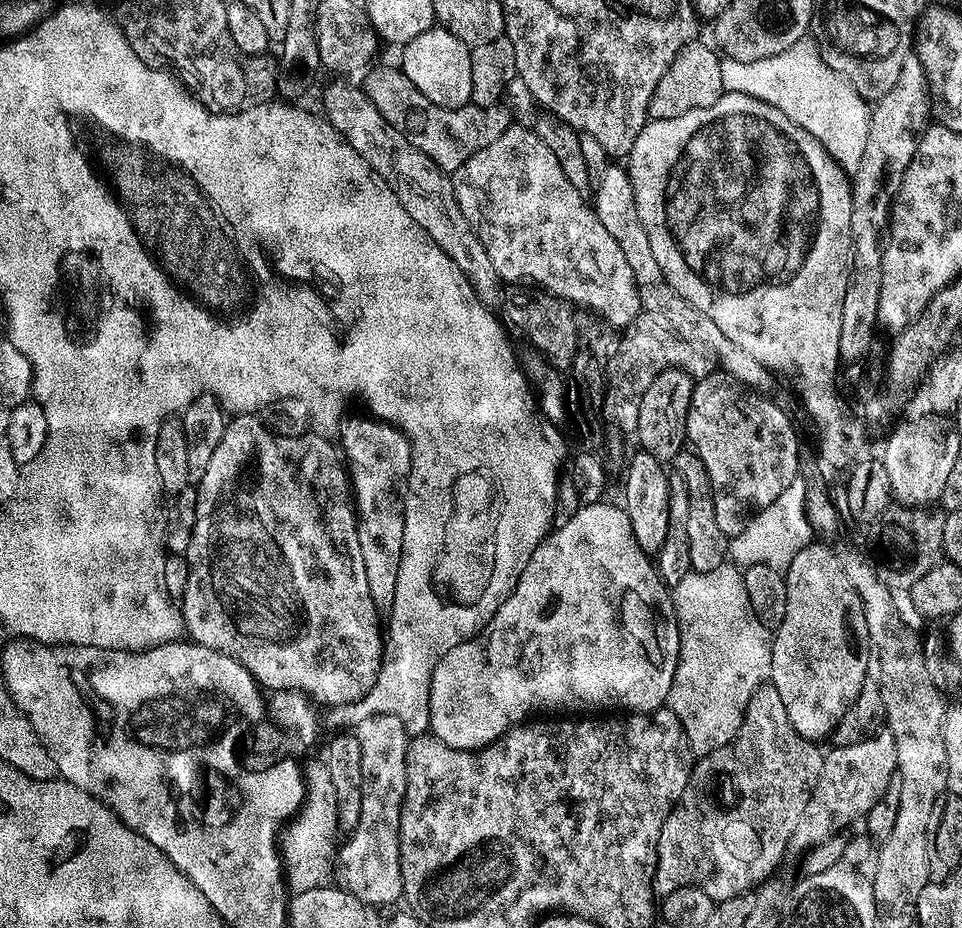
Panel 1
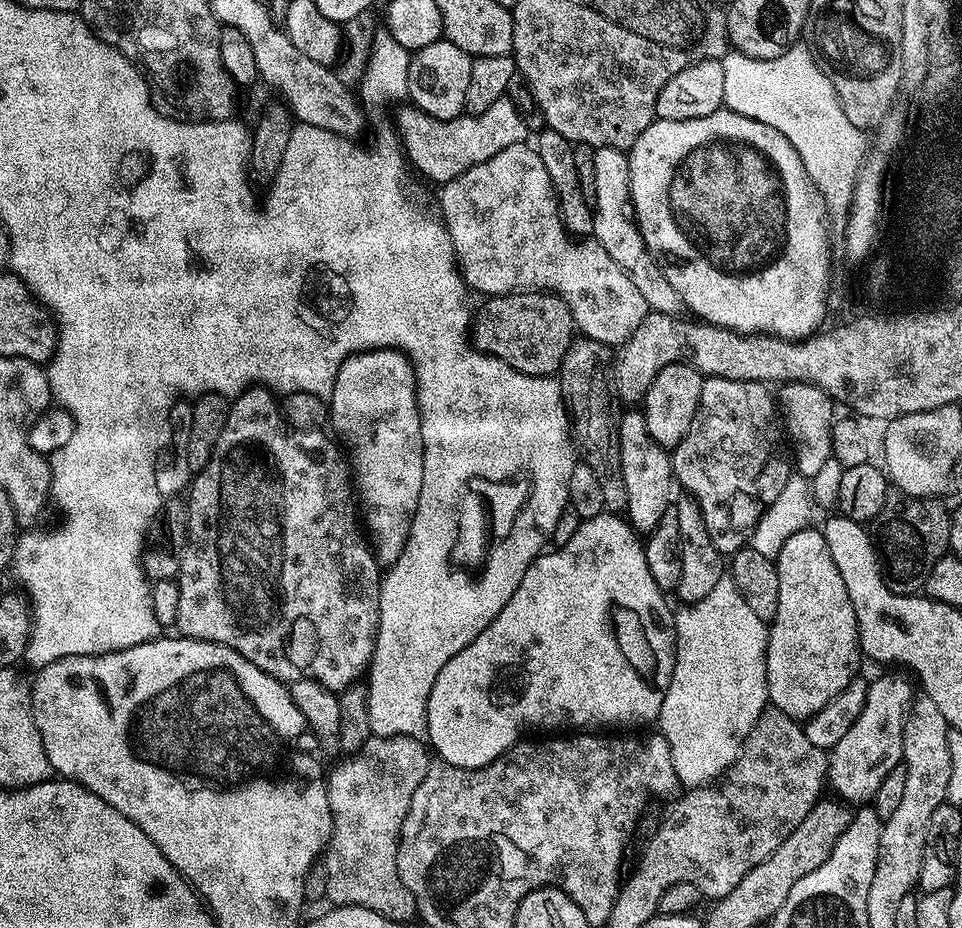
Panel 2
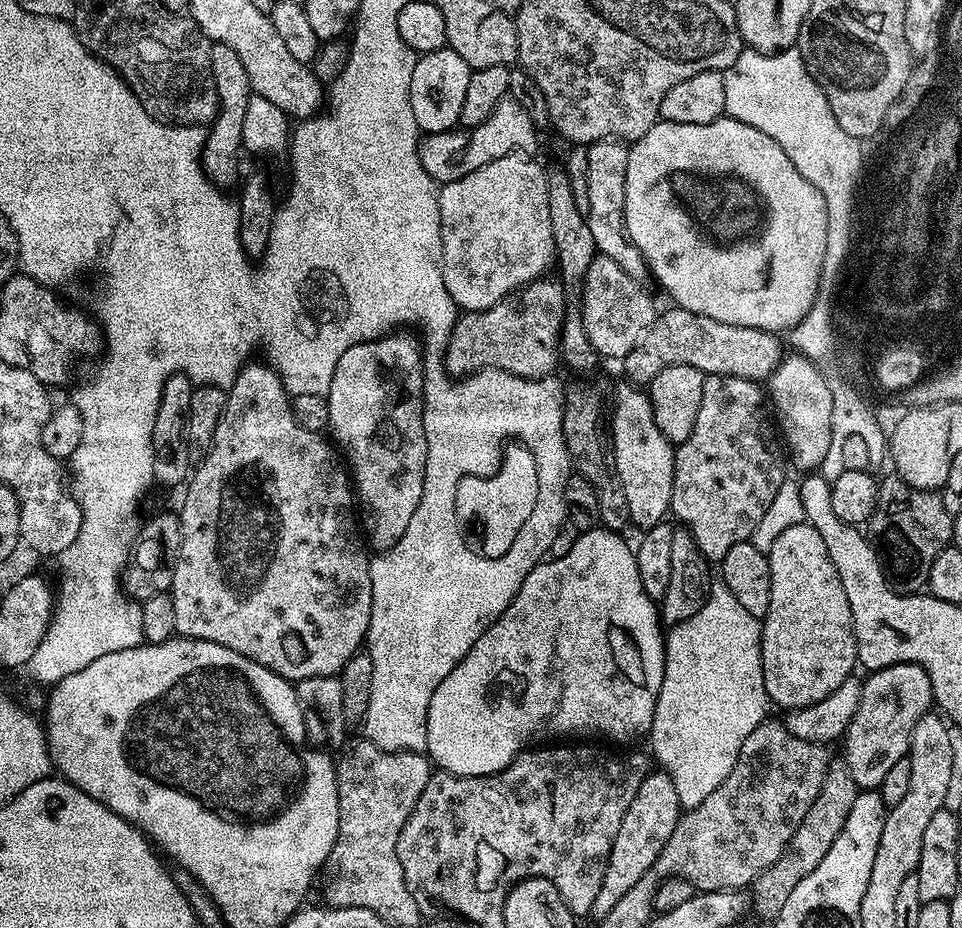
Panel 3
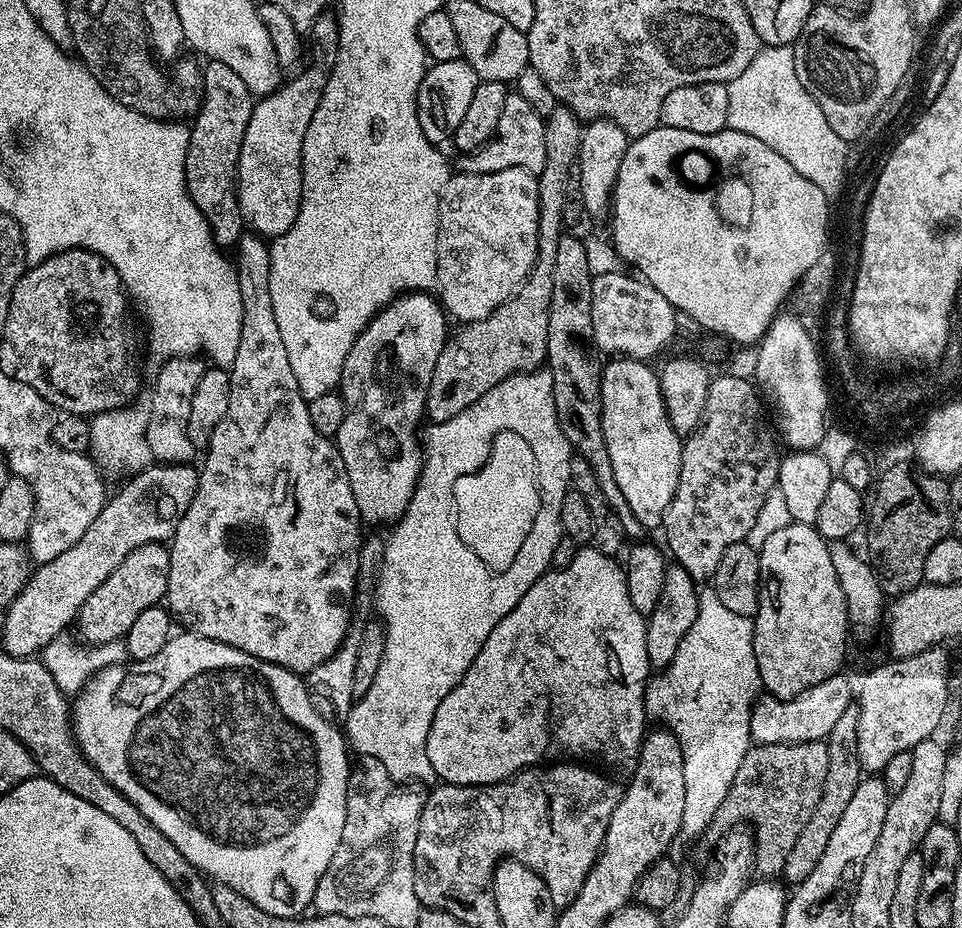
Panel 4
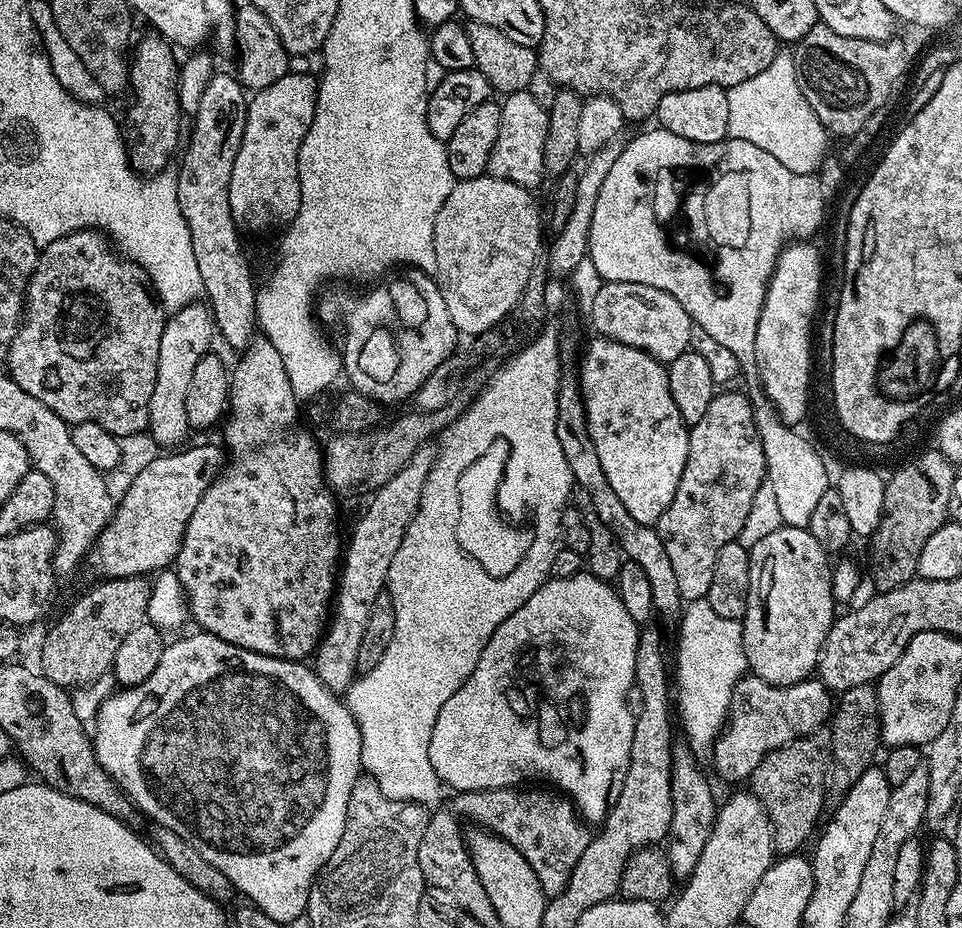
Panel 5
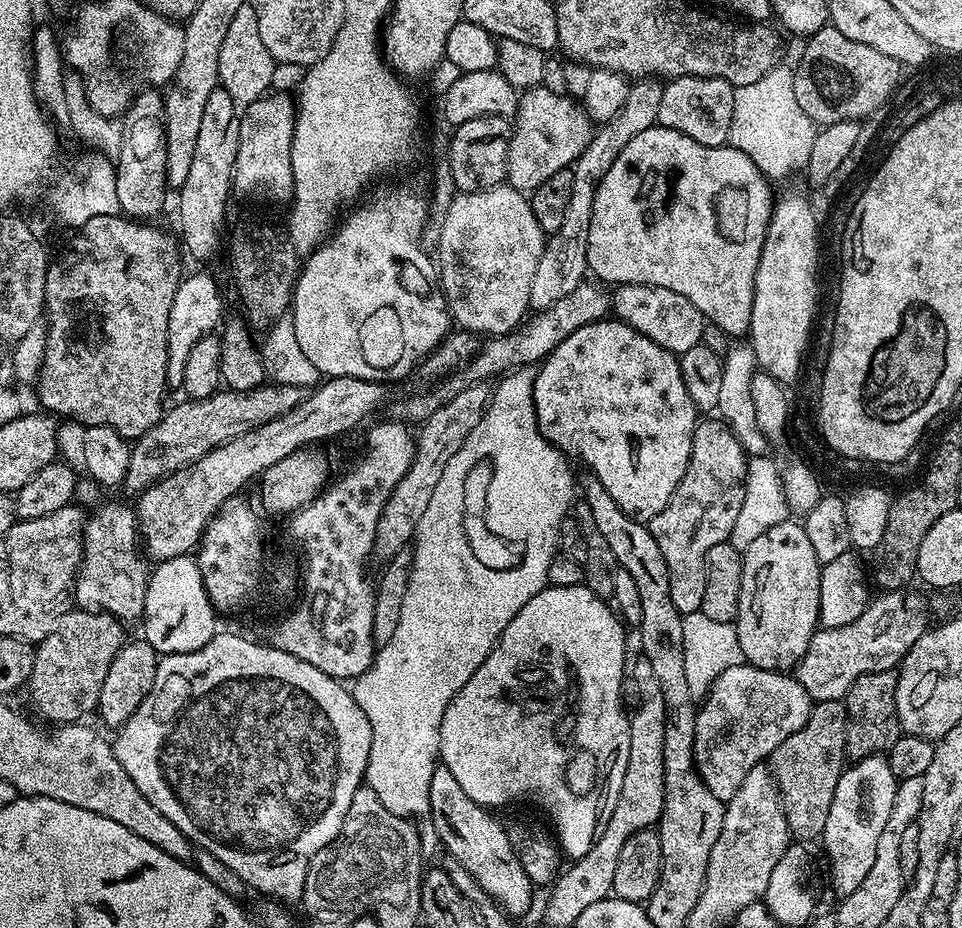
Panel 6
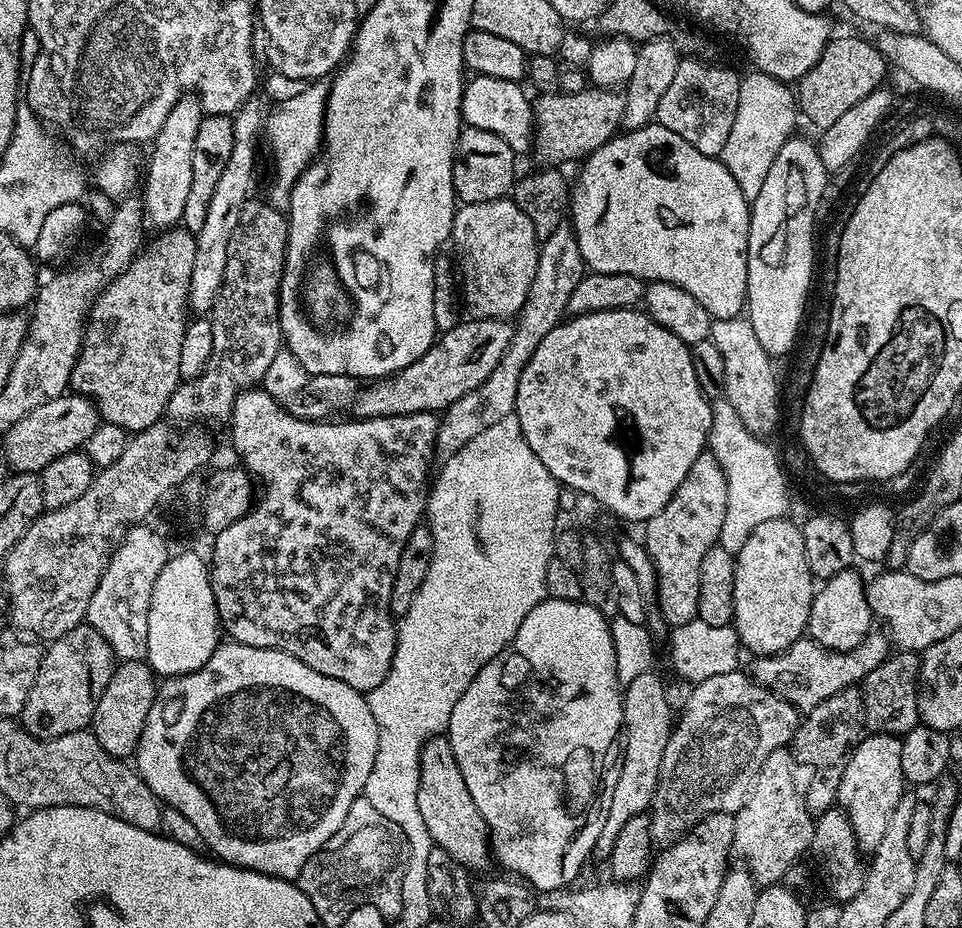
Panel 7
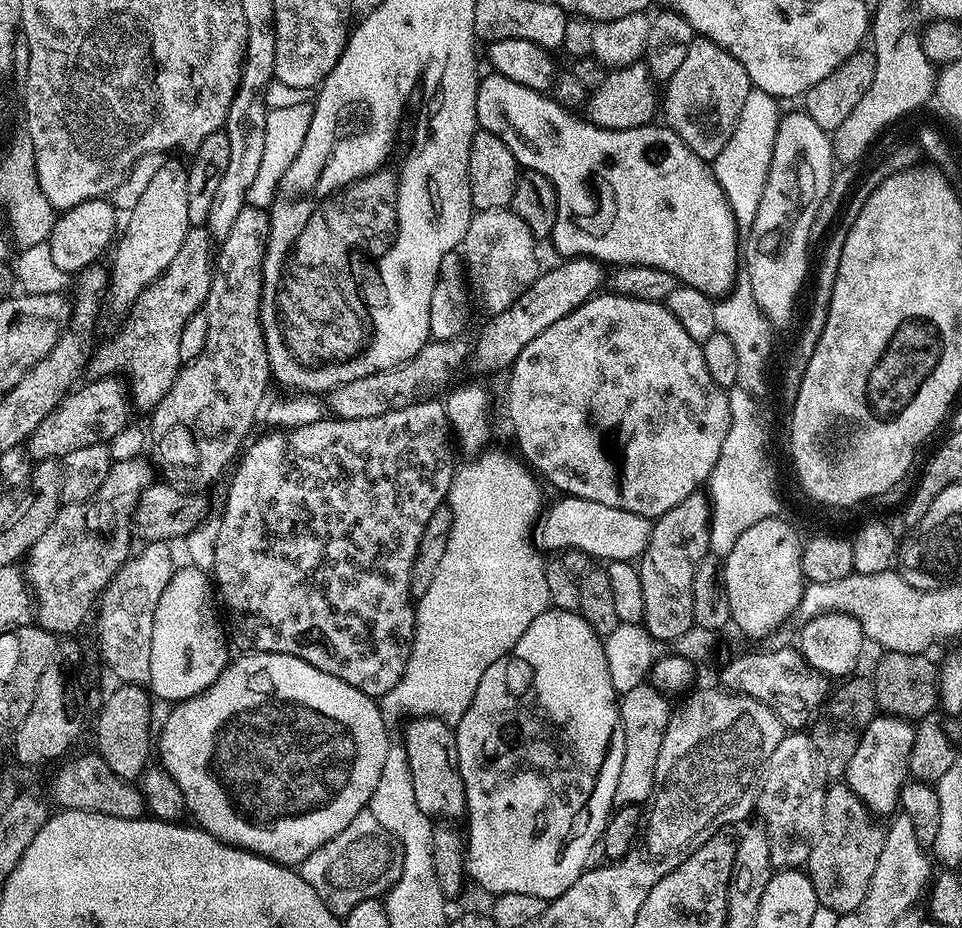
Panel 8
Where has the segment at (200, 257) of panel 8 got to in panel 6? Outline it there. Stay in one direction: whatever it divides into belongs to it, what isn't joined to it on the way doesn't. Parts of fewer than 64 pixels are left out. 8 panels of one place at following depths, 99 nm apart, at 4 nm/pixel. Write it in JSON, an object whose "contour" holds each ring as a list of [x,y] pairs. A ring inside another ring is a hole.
{"contour":[[[98,214],[94,218],[90,218],[86,223],[79,225],[76,237],[73,238],[72,241],[68,244],[68,249],[65,250],[64,253],[61,254],[60,257],[53,259],[48,266],[48,273],[46,274],[46,294],[44,295],[44,311],[46,313],[46,331],[48,333],[48,337],[46,338],[46,354],[44,355],[44,361],[42,362],[42,366],[40,367],[40,374],[38,379],[35,381],[34,389],[36,388],[36,392],[40,395],[40,404],[41,409],[47,410],[49,413],[55,414],[57,417],[63,418],[63,416],[69,416],[72,420],[77,420],[80,423],[80,426],[87,426],[93,424],[94,426],[110,426],[114,430],[118,430],[123,434],[124,439],[129,442],[135,442],[139,440],[142,434],[146,434],[146,430],[150,430],[155,426],[156,423],[163,417],[166,411],[166,403],[164,404],[164,395],[170,392],[168,386],[168,346],[167,346],[167,338],[168,331],[170,330],[170,302],[174,302],[174,294],[178,290],[178,286],[180,285],[182,279],[182,271],[180,272],[180,256],[181,253],[178,251],[176,253],[176,248],[172,245],[172,240],[167,236],[164,232],[159,232],[156,228],[147,228],[147,223],[137,222],[132,218],[125,218],[123,215],[117,214],[115,216],[111,216],[110,214]]]}

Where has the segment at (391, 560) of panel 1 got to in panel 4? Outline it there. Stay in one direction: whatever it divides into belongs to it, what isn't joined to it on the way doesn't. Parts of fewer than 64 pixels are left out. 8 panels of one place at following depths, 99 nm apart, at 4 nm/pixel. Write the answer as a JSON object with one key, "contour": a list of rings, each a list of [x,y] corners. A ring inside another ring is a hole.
{"contour":[[[407,291],[396,297],[392,303],[380,309],[379,314],[373,318],[369,324],[364,327],[362,334],[354,342],[354,346],[350,350],[350,354],[346,358],[346,362],[342,366],[342,374],[340,375],[340,383],[338,391],[344,397],[345,414],[342,426],[338,426],[334,443],[340,452],[342,462],[346,466],[346,474],[350,478],[350,490],[354,490],[354,502],[358,502],[358,510],[360,511],[361,521],[365,525],[368,524],[388,524],[400,519],[404,515],[404,511],[408,508],[408,503],[413,494],[416,493],[416,484],[420,481],[420,471],[424,469],[424,453],[422,447],[422,436],[416,431],[420,428],[420,419],[423,421],[426,416],[428,407],[428,387],[430,386],[430,378],[434,374],[434,362],[438,362],[438,354],[442,354],[446,341],[449,339],[448,332],[449,321],[446,319],[446,313],[437,297],[429,294],[427,291],[414,292]]]}

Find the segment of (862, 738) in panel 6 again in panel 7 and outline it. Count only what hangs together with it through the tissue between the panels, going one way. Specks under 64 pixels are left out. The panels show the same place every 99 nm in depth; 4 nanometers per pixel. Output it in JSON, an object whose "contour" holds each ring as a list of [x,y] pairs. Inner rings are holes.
{"contour":[[[893,651],[859,685],[864,699],[864,727],[869,733],[885,732],[903,737],[920,723],[916,690],[920,679],[920,656],[915,652]]]}

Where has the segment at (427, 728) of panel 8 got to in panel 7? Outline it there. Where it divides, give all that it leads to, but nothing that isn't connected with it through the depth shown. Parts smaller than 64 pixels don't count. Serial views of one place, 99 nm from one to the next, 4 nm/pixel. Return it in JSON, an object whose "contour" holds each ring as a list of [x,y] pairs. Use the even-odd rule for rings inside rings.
{"contour":[[[447,735],[432,736],[420,751],[418,810],[422,810],[435,847],[446,850],[450,858],[469,870],[486,867],[488,860],[490,864],[490,833],[482,814],[478,814],[478,806],[474,806],[474,798],[470,798],[470,790],[466,790],[462,770],[458,770],[458,758],[450,750]]]}

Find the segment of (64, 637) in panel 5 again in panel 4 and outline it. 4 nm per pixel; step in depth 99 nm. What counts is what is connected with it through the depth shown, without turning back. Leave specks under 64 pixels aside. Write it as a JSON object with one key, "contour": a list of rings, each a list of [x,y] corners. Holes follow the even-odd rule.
{"contour":[[[160,542],[138,546],[138,550],[126,554],[118,570],[114,570],[114,574],[110,574],[110,578],[86,598],[78,617],[80,636],[85,645],[99,646],[119,641],[127,635],[130,626],[134,626],[134,618],[138,618],[142,610],[157,607],[167,597],[170,551],[166,547],[160,552],[163,547]]]}

